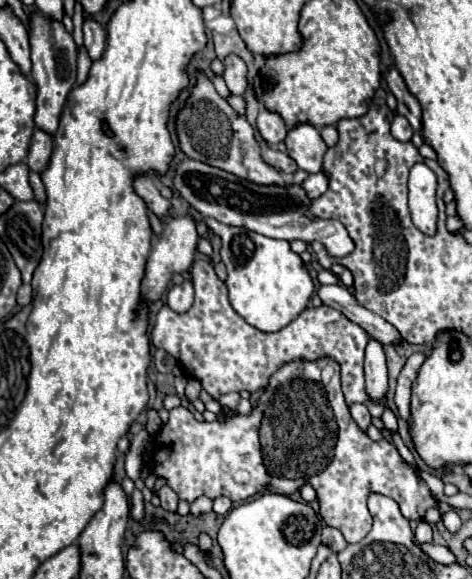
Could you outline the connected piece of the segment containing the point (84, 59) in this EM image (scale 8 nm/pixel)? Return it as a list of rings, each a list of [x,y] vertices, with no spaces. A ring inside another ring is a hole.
[[[81,46],[79,48],[79,64],[77,64],[77,84],[83,84],[87,80],[89,68],[91,68],[91,58],[89,58],[85,46]]]

